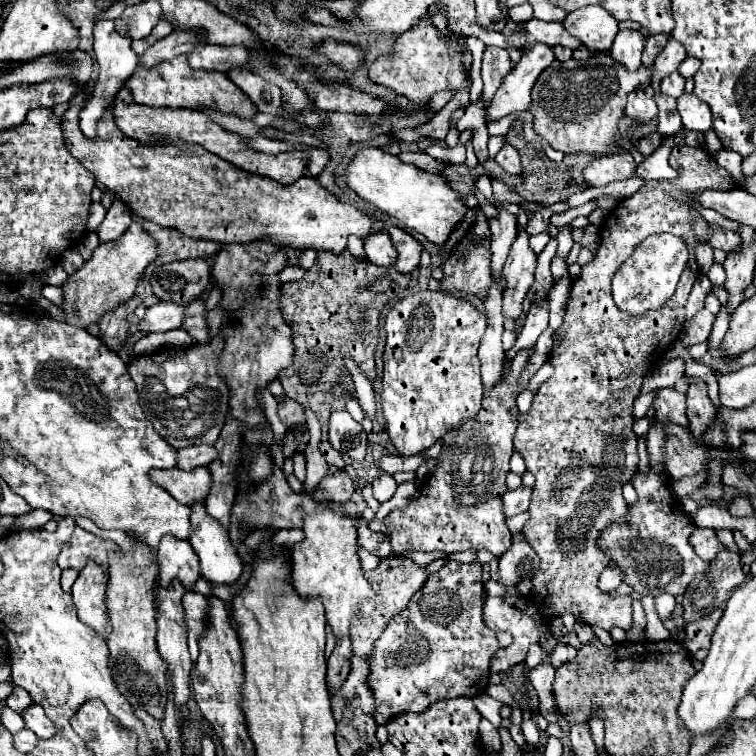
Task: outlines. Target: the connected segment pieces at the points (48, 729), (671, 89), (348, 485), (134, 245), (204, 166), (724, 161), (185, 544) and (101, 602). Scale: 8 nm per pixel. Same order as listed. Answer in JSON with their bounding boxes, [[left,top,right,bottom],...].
[[21,705,57,737],[661,73,685,99],[312,471,355,503],[59,223,157,327],[63,93,371,255],[715,149,743,181],[157,535,199,591],[71,561,109,637]]

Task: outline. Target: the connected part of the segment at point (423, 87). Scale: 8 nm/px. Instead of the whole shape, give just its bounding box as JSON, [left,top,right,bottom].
[369,19,469,101]

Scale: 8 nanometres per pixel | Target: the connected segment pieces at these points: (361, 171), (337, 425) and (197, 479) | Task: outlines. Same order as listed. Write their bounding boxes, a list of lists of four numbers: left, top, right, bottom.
[[345,149,467,247],[327,411,367,461],[149,467,209,505]]

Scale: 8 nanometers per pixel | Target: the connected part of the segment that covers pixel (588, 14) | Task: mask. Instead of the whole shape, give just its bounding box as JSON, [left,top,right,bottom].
[563,7,619,51]

